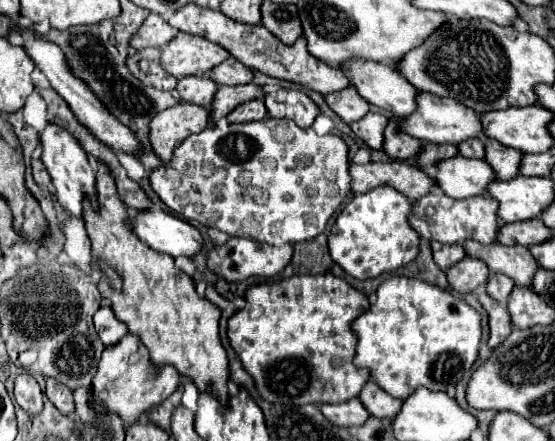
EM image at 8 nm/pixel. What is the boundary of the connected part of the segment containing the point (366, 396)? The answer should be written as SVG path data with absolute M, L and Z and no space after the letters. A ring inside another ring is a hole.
M368 382L364 386L364 390L360 392L360 400L362 404L368 408L368 412L376 418L392 418L396 416L396 412L400 412L400 398L388 396L376 382Z

